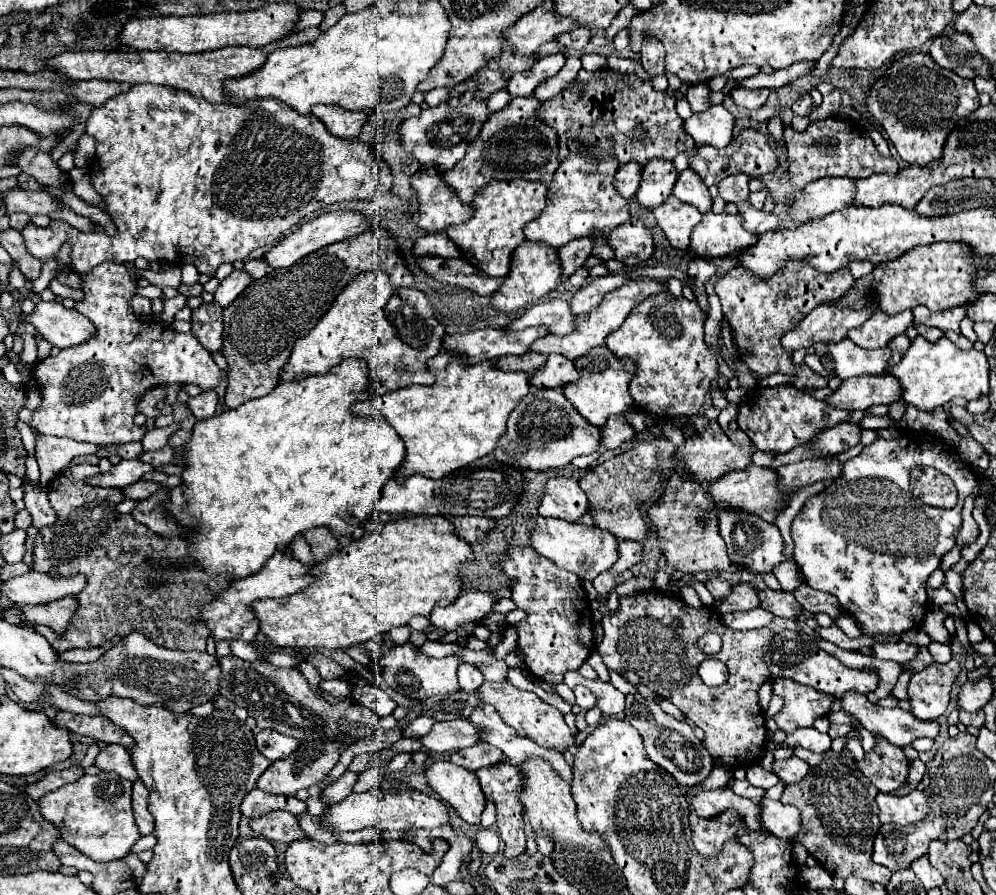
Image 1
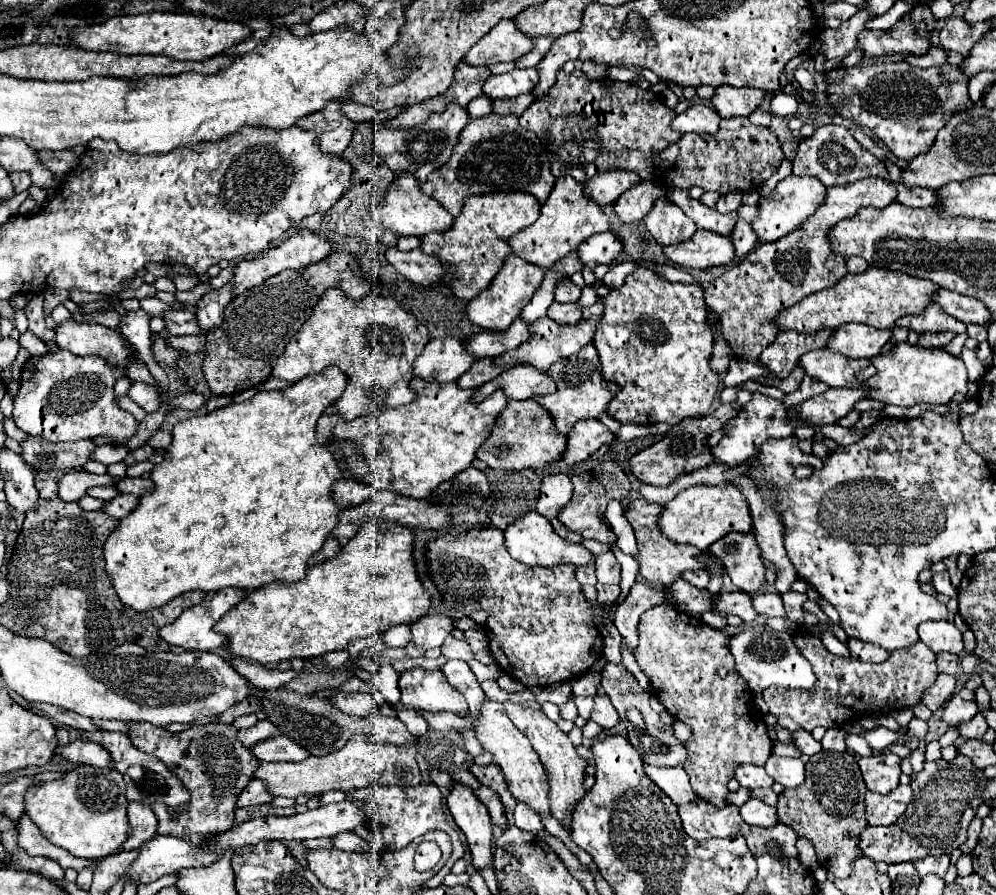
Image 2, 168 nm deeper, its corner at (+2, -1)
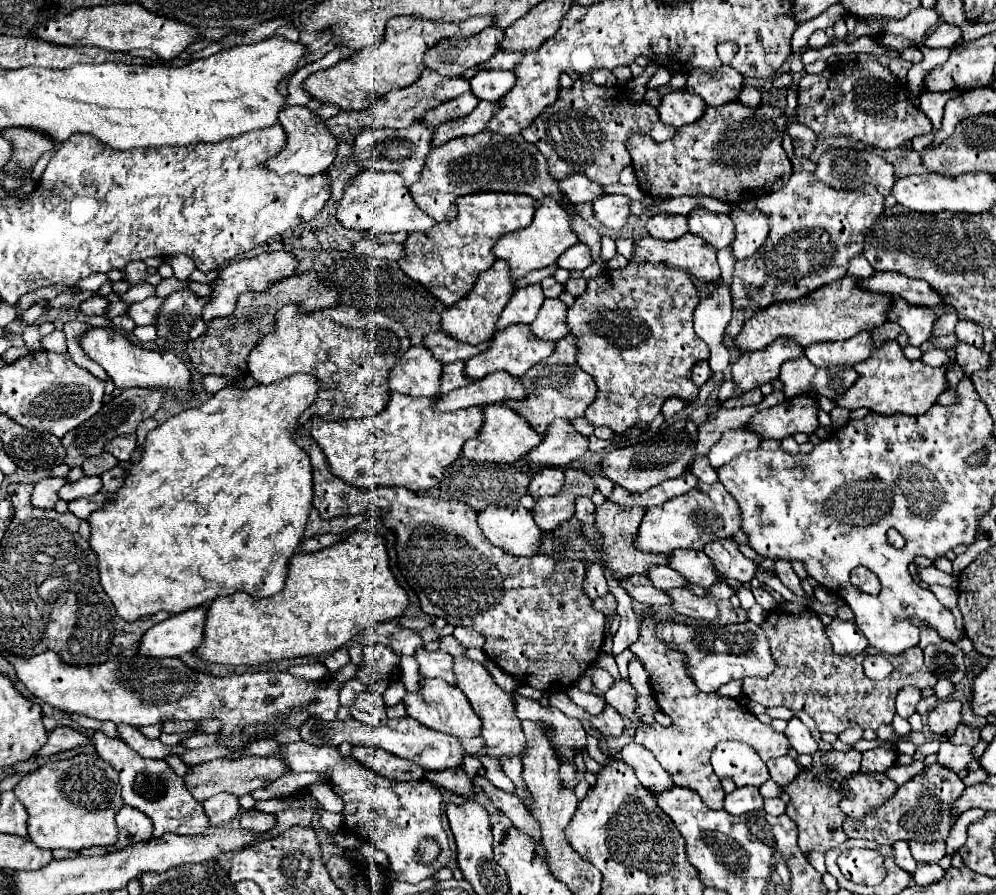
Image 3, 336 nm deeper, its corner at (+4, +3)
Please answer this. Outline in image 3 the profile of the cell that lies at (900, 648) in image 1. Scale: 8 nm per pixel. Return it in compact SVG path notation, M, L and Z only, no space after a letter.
M834 618L824 630L832 642L832 650L840 656L856 656L868 646L866 636L856 628L854 622Z

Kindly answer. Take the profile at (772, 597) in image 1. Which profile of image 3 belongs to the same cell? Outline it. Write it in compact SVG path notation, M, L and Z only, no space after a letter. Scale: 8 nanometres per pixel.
M668 588L668 596L672 598L672 610L676 610L682 616L690 618L702 618L702 620L714 620L718 614L716 604L712 602L710 596L698 598L686 588Z

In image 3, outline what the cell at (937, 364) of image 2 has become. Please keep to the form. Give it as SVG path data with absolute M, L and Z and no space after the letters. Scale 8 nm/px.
M886 340L882 346L876 346L872 356L864 362L860 362L856 368L858 380L848 388L848 392L840 394L838 400L834 400L836 406L856 410L856 408L868 408L870 412L892 416L896 412L902 414L922 414L932 404L936 404L936 398L940 392L944 392L946 386L946 368L932 368L922 364L920 360L908 360L896 340Z

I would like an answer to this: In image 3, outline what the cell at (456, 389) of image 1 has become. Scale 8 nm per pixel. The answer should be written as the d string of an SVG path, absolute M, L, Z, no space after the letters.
M390 394L388 406L372 418L326 422L320 416L312 416L310 434L324 452L330 472L346 484L364 490L404 486L406 490L420 494L444 478L444 468L456 460L464 442L474 438L484 422L480 406L456 412L436 412L432 410L432 404L434 398Z

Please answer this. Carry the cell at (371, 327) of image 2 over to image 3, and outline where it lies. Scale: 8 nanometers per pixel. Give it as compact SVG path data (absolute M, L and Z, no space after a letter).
M294 304L280 308L270 336L264 336L248 354L248 372L258 384L272 384L296 372L314 374L320 382L316 402L300 414L298 424L304 426L310 416L324 420L346 420L374 416L386 408L388 372L406 354L410 340L402 324L378 312L360 312L348 306L334 306L300 314Z

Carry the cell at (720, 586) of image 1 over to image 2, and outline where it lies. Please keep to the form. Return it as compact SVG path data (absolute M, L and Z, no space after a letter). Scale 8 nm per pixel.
M696 570L696 572L682 572L682 578L696 588L706 588L710 584L710 576L706 570Z

